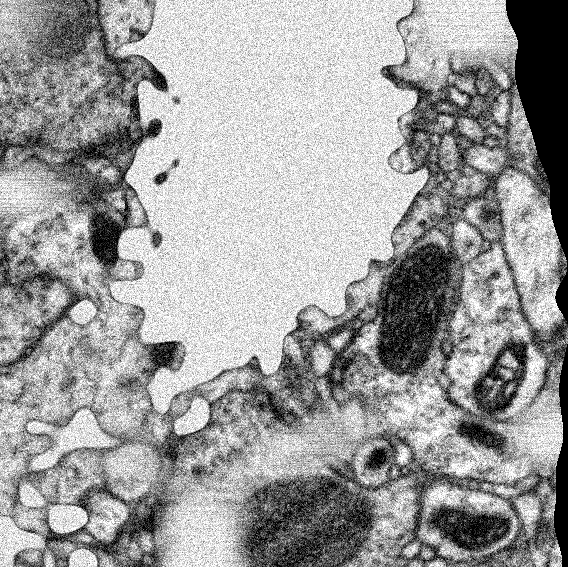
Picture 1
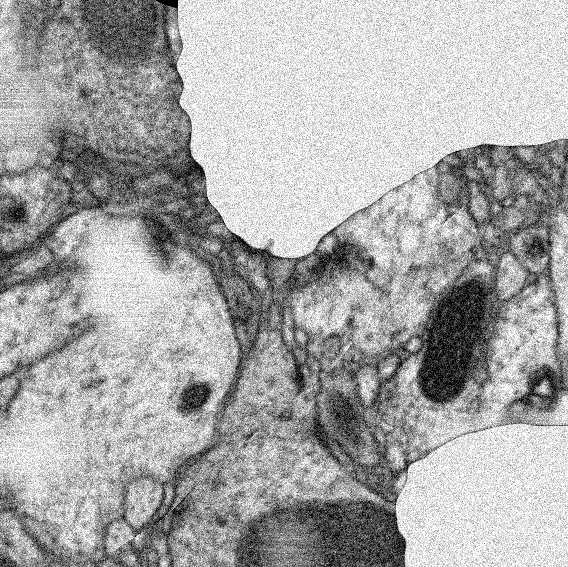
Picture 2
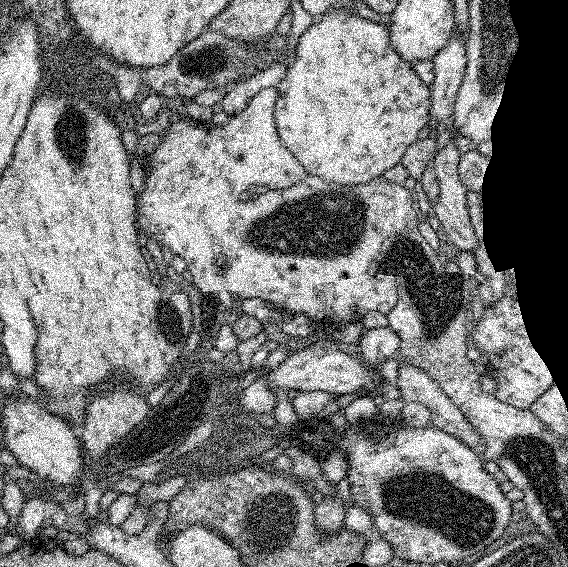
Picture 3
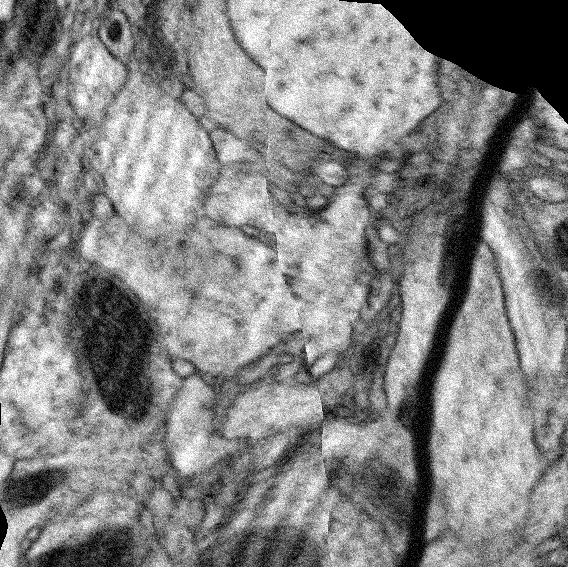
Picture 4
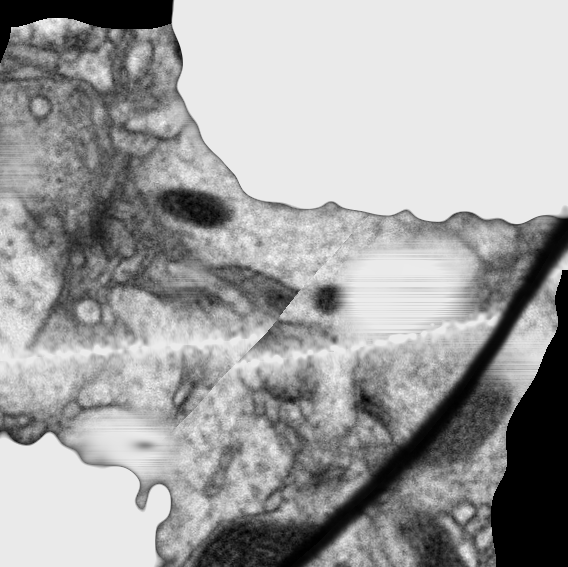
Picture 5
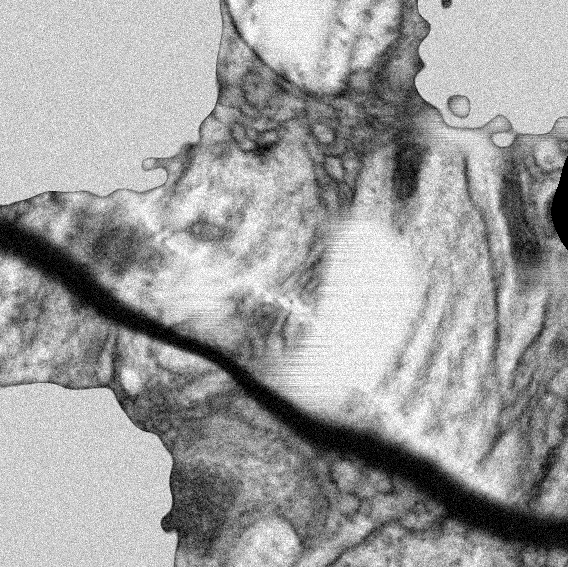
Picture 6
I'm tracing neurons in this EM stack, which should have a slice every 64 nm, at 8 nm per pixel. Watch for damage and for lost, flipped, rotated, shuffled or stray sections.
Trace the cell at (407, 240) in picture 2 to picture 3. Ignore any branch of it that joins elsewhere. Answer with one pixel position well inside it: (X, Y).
(350, 109)

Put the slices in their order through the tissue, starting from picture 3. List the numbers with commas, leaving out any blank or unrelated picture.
3, 6, 4, 5, 1, 2

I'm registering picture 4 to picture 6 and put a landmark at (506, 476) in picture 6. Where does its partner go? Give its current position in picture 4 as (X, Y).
(553, 506)

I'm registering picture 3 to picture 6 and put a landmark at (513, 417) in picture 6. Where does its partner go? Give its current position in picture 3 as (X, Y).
(8, 364)

